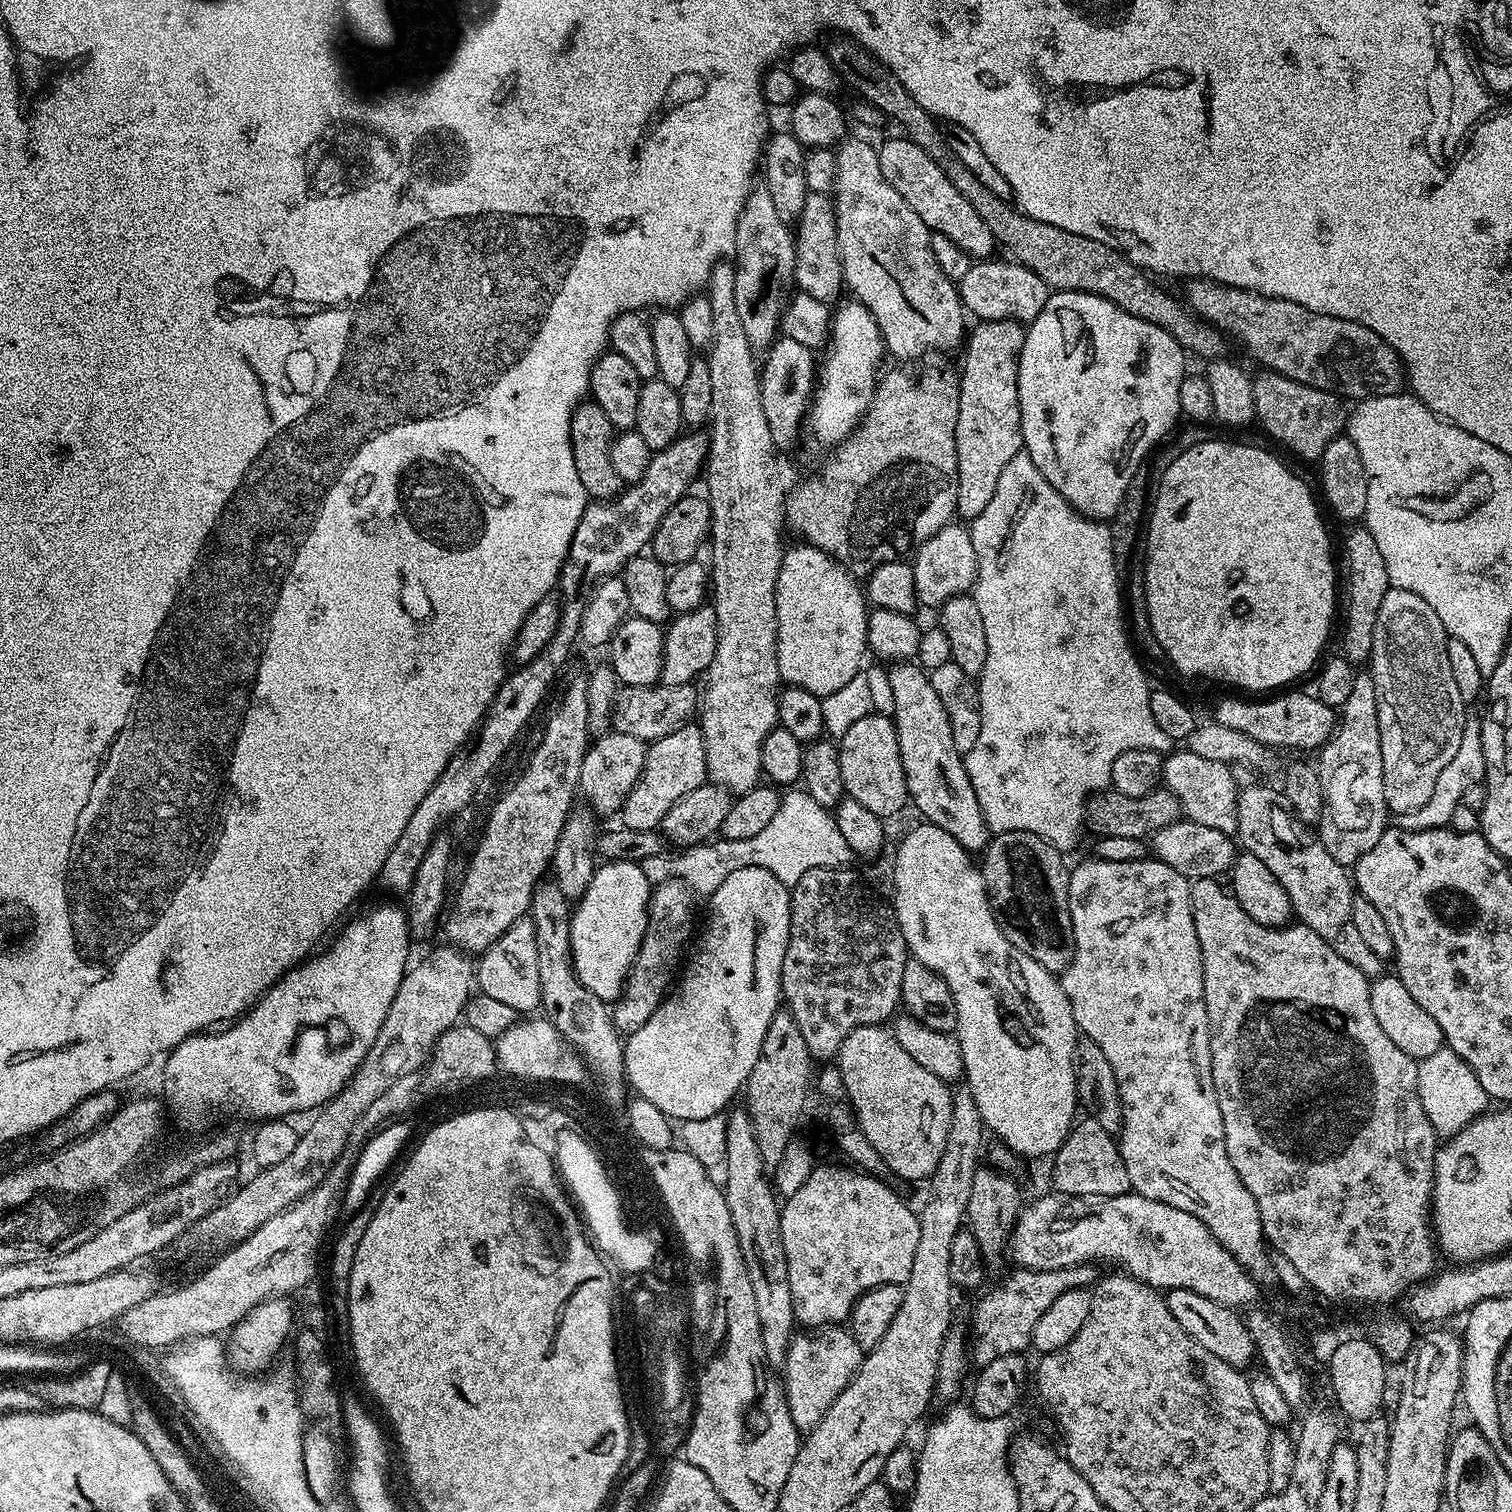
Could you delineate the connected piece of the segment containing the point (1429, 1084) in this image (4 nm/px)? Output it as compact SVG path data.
M1450 1047L1439 1048L1430 1057L1417 1063L1418 1092L1427 1120L1437 1135L1451 1138L1462 1131L1476 1117L1489 1109L1490 1098L1478 1082L1477 1075Z

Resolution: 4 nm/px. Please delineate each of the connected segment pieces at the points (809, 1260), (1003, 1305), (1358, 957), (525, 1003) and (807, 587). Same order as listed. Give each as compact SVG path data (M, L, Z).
M813 1167L810 1178L802 1182L802 1187L783 1201L780 1210L780 1225L782 1226L782 1246L786 1250L786 1266L790 1270L790 1294L794 1298L794 1314L797 1325L808 1330L819 1330L829 1326L840 1326L852 1315L852 1308L864 1292L870 1291L883 1284L908 1283L910 1278L910 1266L914 1266L914 1250L918 1250L918 1234L920 1233L920 1222L917 1213L911 1212L906 1205L900 1201L900 1196L892 1188L887 1188L880 1178L875 1175L865 1174L860 1170L846 1168L820 1168Z
M1091 1263L1078 1264L1073 1268L1062 1268L1056 1270L1042 1270L1034 1272L1031 1269L1016 1270L1013 1276L1008 1276L993 1292L985 1291L980 1301L976 1304L976 1313L972 1316L972 1332L970 1328L970 1356L977 1365L983 1366L995 1359L996 1356L1010 1356L1013 1354L1023 1353L1032 1342L1034 1326L1038 1326L1038 1318L1050 1310L1050 1305L1058 1294L1066 1294L1066 1290L1075 1288L1088 1288L1095 1285L1098 1280L1095 1267Z
M1256 784L1253 788L1248 788L1245 792L1243 789L1239 793L1236 799L1236 809L1238 810L1238 826L1235 835L1238 837L1243 851L1258 858L1258 862L1263 862L1266 870L1270 870L1270 874L1274 874L1274 878L1278 878L1282 890L1286 890L1286 894L1290 898L1295 919L1299 923L1305 924L1310 930L1314 930L1314 934L1318 934L1318 938L1322 938L1322 942L1326 942L1326 946L1330 946L1330 950L1334 950L1334 954L1342 954L1342 958L1346 958L1346 962L1350 962L1350 966L1362 970L1364 976L1375 978L1381 975L1386 968L1385 961L1380 960L1378 954L1374 954L1374 950L1370 950L1370 946L1366 946L1366 942L1358 934L1357 927L1354 926L1352 917L1354 880L1349 869L1345 865L1334 862L1334 858L1330 858L1330 854L1326 854L1326 850L1315 835L1308 836L1309 825L1303 824L1300 817L1293 812L1283 791L1279 787L1267 788L1264 784Z
M531 915L518 918L498 942L494 942L479 957L474 968L474 980L483 995L510 1006L517 1014L532 1014L541 1007L538 978L538 942L534 942L534 922Z
M796 542L796 545L789 547L784 553L780 563L780 573L776 583L776 653L778 654L778 670L780 671L781 681L785 685L802 690L810 690L810 694L818 697L826 697L834 694L835 691L842 689L855 675L863 673L870 660L870 649L868 647L868 614L869 605L866 603L865 593L858 585L857 577L847 572L845 568L832 557L829 552L823 552L821 548L807 542Z

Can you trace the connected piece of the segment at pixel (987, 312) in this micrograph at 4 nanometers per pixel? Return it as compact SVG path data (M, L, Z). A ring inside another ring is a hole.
M980 258L970 266L970 271L958 281L960 301L965 309L977 317L977 321L1017 320L1025 326L1032 323L1038 314L1042 314L1042 306L1046 306L1050 289L1034 270L1016 263L1011 258Z

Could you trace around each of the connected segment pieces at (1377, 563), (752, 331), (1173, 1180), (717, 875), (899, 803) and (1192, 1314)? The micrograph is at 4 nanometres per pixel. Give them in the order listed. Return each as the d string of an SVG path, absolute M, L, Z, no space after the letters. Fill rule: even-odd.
M1356 526L1347 533L1352 540L1362 544L1360 550L1352 548L1350 544L1342 544L1343 555L1348 559L1348 613L1344 616L1344 648L1342 655L1354 666L1364 666L1371 661L1372 647L1374 646L1374 622L1378 622L1378 609L1382 607L1382 598L1386 598L1389 590L1388 571L1386 562L1382 558L1382 553L1378 551L1378 545L1374 538L1370 538L1370 533L1363 526ZM1366 538L1370 540L1372 546L1368 546Z
M763 186L753 187L744 203L736 227L734 267L734 302L738 305L738 318L742 318L742 328L753 349L767 350L781 331L784 310L794 288L796 242L793 229L778 218L770 190Z
M1089 858L1082 861L1077 868L1073 867L1068 874L1068 905L1074 926L1074 958L1068 969L1059 977L1059 981L1070 1002L1070 1010L1074 1014L1077 1029L1102 1049L1102 1054L1106 1054L1106 1059L1110 1061L1110 1066L1114 1070L1114 1078L1118 1078L1124 1107L1124 1127L1118 1133L1118 1143L1122 1162L1126 1162L1126 1174L1130 1174L1132 1191L1146 1198L1154 1198L1158 1202L1166 1202L1178 1210L1186 1210L1186 1214L1194 1214L1194 1218L1198 1218L1198 1222L1202 1222L1210 1230L1210 1234L1214 1234L1214 1238L1218 1238L1218 1242L1222 1242L1222 1246L1226 1246L1226 1250L1234 1254L1237 1262L1253 1278L1261 1285L1275 1285L1276 1274L1272 1265L1270 1245L1264 1235L1262 1218L1258 1214L1258 1202L1254 1202L1254 1194L1250 1194L1242 1178L1238 1178L1238 1170L1234 1170L1230 1162L1230 1154L1226 1154L1222 1110L1218 1106L1218 1094L1214 1090L1212 1026L1206 1014L1204 967L1198 946L1198 934L1194 930L1194 914L1190 906L1191 893L1192 885L1186 877L1178 874L1178 870L1166 866L1166 862L1155 858L1126 862L1106 862Z
M794 788L787 792L781 797L773 821L761 834L750 839L712 840L683 849L678 856L664 853L646 858L640 863L646 880L653 886L668 880L681 880L697 895L709 896L729 874L747 866L770 870L783 884L791 886L809 870L849 865L854 857L846 838L837 828L835 815L803 789Z
M871 714L855 722L838 740L842 782L851 799L862 802L866 810L889 818L909 803L906 774L902 770L902 754L898 750L896 722L891 716Z
M1185 1288L1171 1289L1166 1299L1170 1314L1174 1314L1174 1322L1178 1322L1182 1330L1186 1330L1190 1338L1194 1338L1194 1342L1206 1346L1210 1354L1218 1354L1222 1362L1244 1370L1252 1359L1253 1361L1257 1359L1256 1343L1250 1336L1245 1317L1237 1309L1227 1308L1225 1304L1219 1304L1194 1290Z

